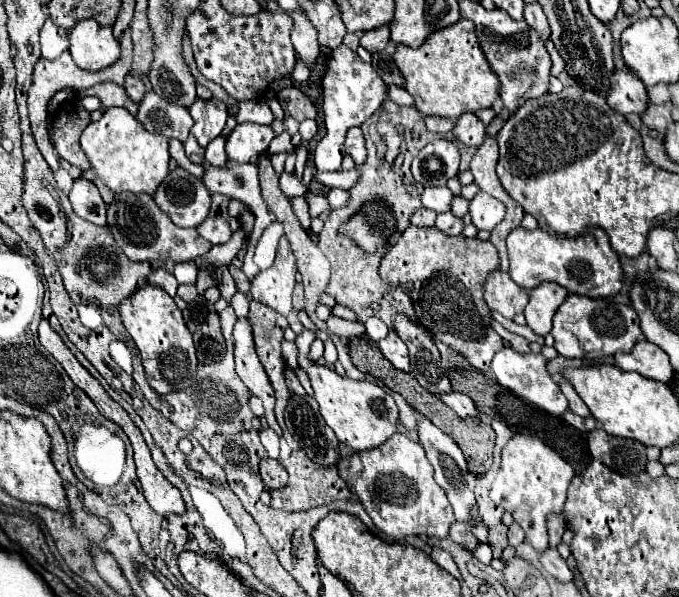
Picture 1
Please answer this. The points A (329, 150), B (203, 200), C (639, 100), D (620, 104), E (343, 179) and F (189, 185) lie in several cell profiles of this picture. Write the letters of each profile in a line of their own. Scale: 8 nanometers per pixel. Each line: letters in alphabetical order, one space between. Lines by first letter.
A
B F
C D
E

